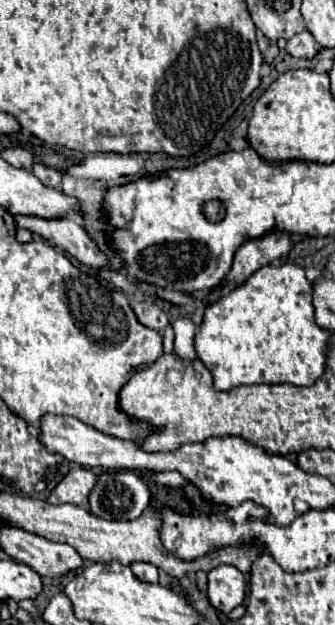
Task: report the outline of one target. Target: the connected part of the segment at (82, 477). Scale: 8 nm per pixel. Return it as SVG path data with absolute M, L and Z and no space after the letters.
M75 467L49 495L51 505L71 503L79 507L87 507L87 495L91 495L91 487L95 487L95 473L85 467Z

